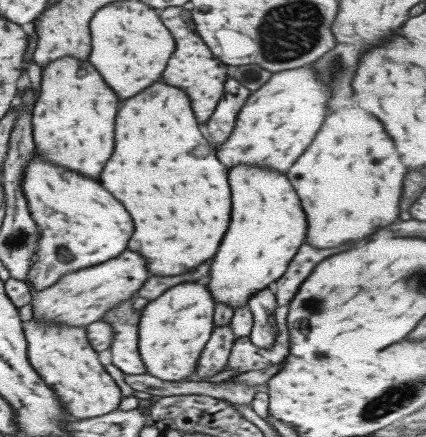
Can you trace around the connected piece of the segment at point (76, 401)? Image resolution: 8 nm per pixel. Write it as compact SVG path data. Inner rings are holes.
M30 319L21 322L23 336L26 340L26 358L32 370L50 387L50 390L58 396L60 406L72 420L80 420L95 416L102 416L112 410L118 409L122 398L119 388L112 378L105 372L102 364L98 362L98 354L90 348L86 340L84 327L64 326L56 323L45 323Z

